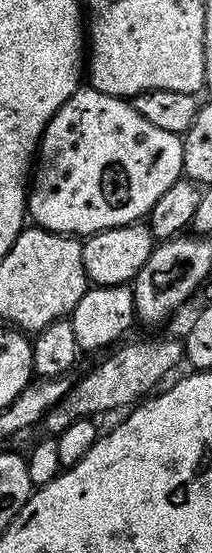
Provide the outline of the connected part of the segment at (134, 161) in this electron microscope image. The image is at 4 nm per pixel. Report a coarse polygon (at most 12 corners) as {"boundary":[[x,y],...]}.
{"boundary":[[80,86],[42,132],[26,211],[85,238],[137,224],[182,136]]}

